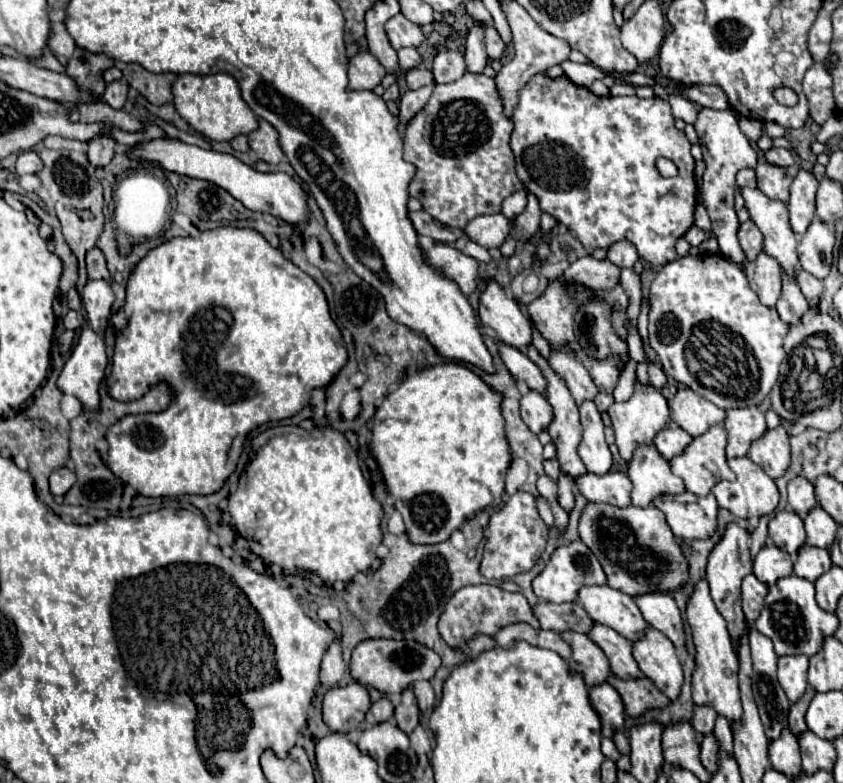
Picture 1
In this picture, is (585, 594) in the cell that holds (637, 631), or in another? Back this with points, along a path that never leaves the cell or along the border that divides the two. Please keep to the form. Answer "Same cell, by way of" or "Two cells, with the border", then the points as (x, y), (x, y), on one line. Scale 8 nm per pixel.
Same cell, by way of (620, 625), (610, 612)

